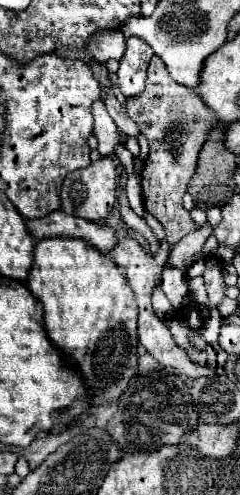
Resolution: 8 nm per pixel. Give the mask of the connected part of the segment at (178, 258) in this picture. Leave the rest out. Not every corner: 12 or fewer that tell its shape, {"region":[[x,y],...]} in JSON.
{"region":[[204,226],[180,240],[170,262],[188,268],[202,252],[210,230]]}

